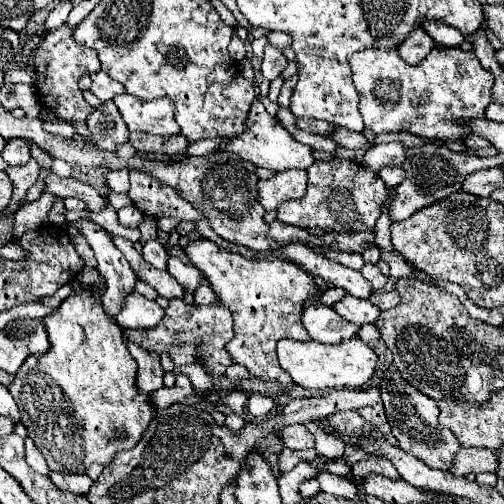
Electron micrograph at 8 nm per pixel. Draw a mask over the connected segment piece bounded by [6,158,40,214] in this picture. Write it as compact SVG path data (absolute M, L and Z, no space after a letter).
M30 158L28 166L20 166L18 170L6 170L10 180L14 182L14 196L12 196L12 204L8 206L8 212L14 214L14 210L18 208L18 204L24 200L26 196L26 190L36 182L38 178L38 172L40 172L40 166L36 162L36 158Z

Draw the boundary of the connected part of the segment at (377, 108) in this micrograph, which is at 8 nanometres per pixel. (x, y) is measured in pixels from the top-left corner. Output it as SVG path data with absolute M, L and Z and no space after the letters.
M434 48L420 64L412 66L404 62L396 50L364 50L350 56L352 80L360 94L358 110L366 128L372 132L410 132L422 138L442 138L442 140L460 140L470 134L468 122L472 118L484 118L486 106L492 102L494 74L486 72L480 60L472 50L460 48Z

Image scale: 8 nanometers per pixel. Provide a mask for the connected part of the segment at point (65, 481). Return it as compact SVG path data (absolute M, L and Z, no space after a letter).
M50 472L50 480L60 488L68 490L74 494L86 494L92 486L92 478L88 474L60 474L60 472Z

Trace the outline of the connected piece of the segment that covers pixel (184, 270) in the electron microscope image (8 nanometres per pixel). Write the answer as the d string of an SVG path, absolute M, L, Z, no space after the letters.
M170 258L168 260L168 270L172 272L172 274L176 274L176 280L178 282L184 282L182 286L184 288L188 288L190 292L194 292L196 288L198 288L198 282L200 282L200 276L202 274L196 274L196 268L192 268L192 266L184 266L184 264L180 264L180 262L174 262L176 258Z

